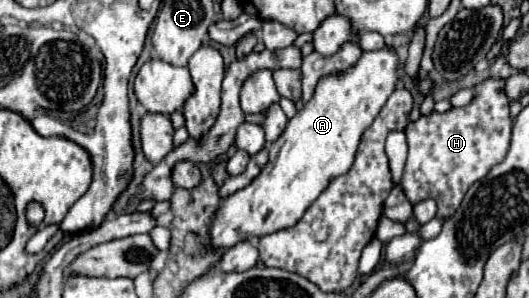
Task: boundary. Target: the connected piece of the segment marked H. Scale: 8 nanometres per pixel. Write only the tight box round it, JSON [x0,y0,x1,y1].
[400,79,512,219]

